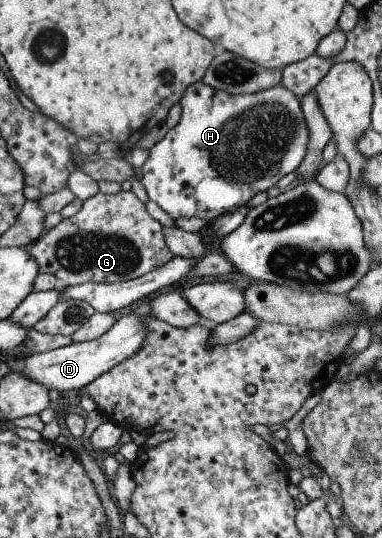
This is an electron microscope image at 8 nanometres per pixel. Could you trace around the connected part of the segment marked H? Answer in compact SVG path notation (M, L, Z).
M198 81L189 84L181 94L180 100L180 118L173 128L168 129L161 141L158 141L151 149L148 150L148 158L139 166L137 178L144 186L147 200L152 200L162 212L165 212L173 219L179 218L203 218L210 223L217 216L230 213L237 208L244 207L254 194L264 194L268 188L281 186L286 180L294 175L296 167L302 162L306 154L307 143L309 142L309 132L304 117L301 113L299 100L293 92L285 89L282 85L256 91L252 94L231 95L224 91L214 90L212 87Z

